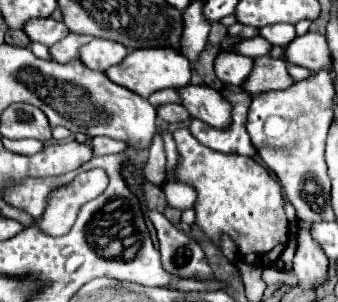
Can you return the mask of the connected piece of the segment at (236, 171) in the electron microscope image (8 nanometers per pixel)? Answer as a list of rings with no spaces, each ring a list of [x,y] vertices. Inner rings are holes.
[[[188,127],[176,129],[174,139],[180,151],[178,177],[190,183],[198,193],[194,211],[196,225],[202,229],[204,237],[220,245],[220,233],[226,233],[238,245],[242,261],[258,265],[262,269],[274,265],[290,237],[280,183],[264,165],[256,163],[252,157],[220,155],[198,143]],[[272,255],[274,263],[270,261]]]

